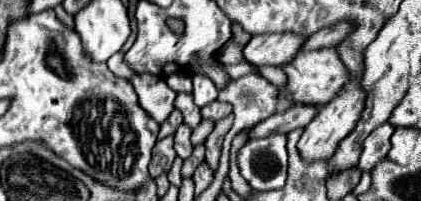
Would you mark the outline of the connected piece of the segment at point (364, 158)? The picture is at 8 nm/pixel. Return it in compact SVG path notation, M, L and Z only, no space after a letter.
M386 122L386 124L378 126L378 128L364 140L364 150L362 150L360 164L358 164L358 168L360 168L362 172L372 172L374 166L388 154L392 132L394 132L394 128Z

